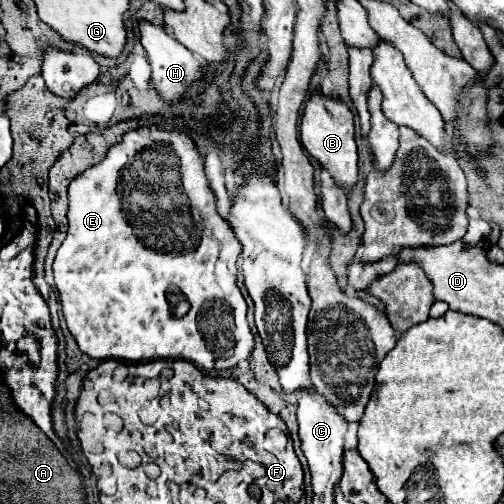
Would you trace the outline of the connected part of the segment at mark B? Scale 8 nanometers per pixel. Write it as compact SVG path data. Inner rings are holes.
M310 98L304 106L300 124L300 140L310 156L314 156L334 178L338 188L352 190L358 182L358 146L354 140L354 120L348 106L340 100Z

